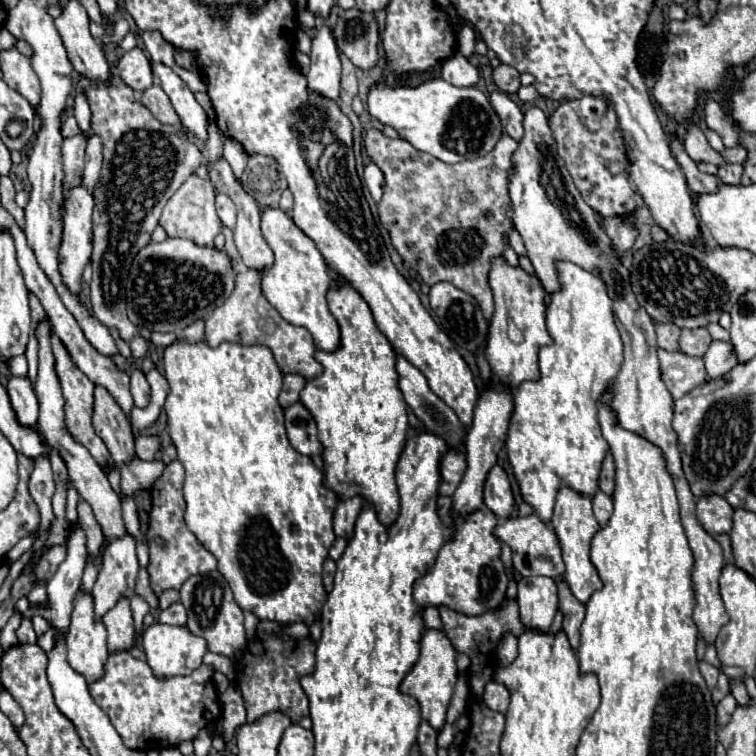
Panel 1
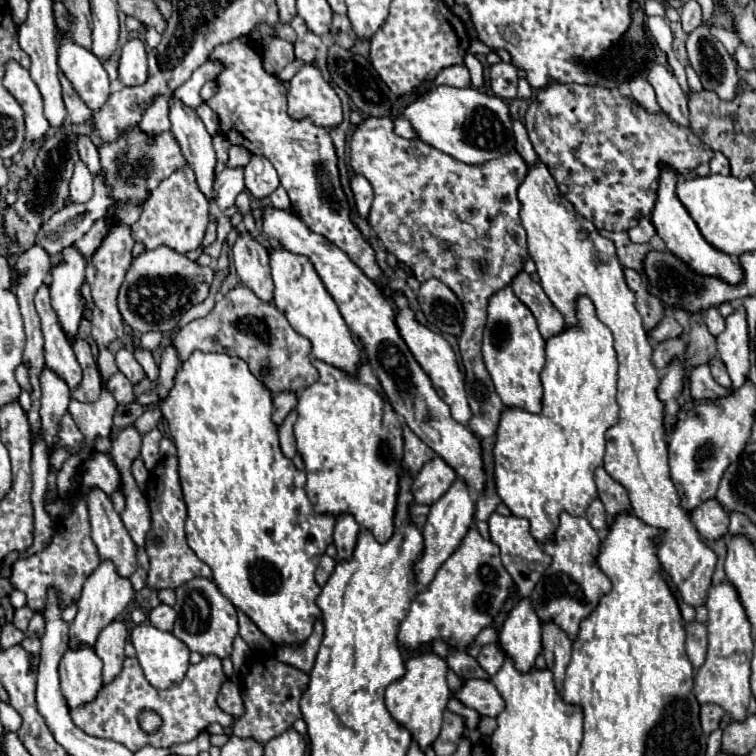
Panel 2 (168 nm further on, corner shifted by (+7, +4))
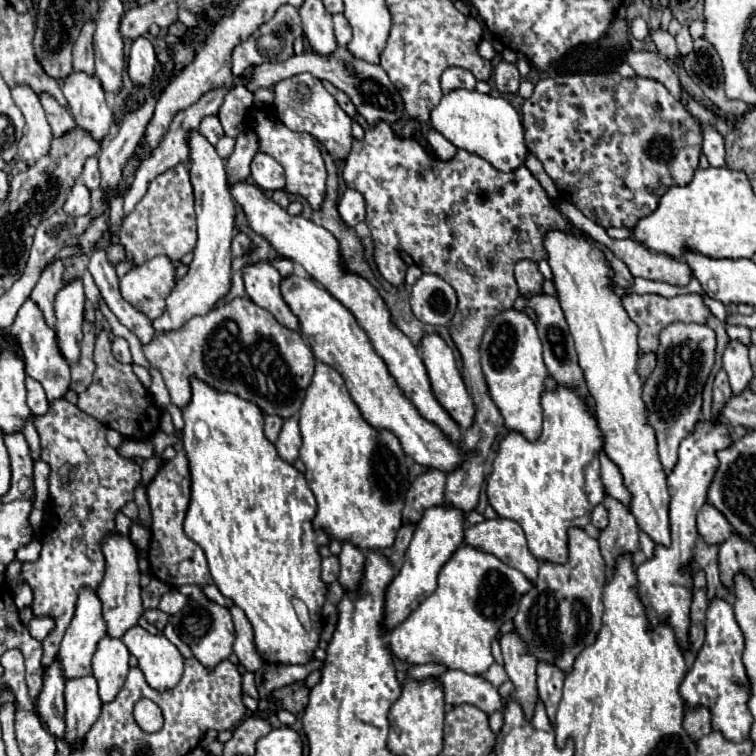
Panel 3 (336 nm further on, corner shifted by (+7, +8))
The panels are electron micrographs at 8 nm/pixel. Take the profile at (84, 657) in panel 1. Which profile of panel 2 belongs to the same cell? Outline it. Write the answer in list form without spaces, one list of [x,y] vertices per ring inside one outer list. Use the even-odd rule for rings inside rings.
[[[68,648],[60,662],[60,686],[68,708],[78,708],[96,698],[102,688],[102,662],[92,648]]]

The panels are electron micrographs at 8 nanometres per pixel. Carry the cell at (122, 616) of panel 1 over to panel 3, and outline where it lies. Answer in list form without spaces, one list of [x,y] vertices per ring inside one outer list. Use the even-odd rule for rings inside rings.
[[[104,636],[98,642],[98,650],[92,658],[92,674],[98,680],[98,694],[102,702],[110,702],[124,686],[124,678],[128,674],[128,658],[130,652],[122,638]]]

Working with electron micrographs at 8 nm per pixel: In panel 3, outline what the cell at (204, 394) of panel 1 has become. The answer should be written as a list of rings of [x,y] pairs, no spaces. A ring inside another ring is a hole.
[[[190,376],[190,386],[192,386],[192,398],[190,402],[182,408],[182,418],[184,418],[184,430],[182,430],[182,444],[184,444],[184,452],[188,456],[188,462],[190,462],[190,480],[192,480],[192,496],[190,496],[190,506],[188,506],[188,512],[186,512],[186,520],[184,520],[184,532],[190,540],[194,540],[206,554],[208,558],[208,566],[210,566],[210,574],[214,578],[214,584],[218,586],[218,590],[230,598],[236,606],[240,606],[244,610],[244,614],[248,616],[252,628],[254,628],[254,642],[256,642],[256,648],[258,652],[262,654],[262,658],[266,662],[276,662],[276,664],[306,664],[314,658],[314,648],[318,646],[320,642],[320,612],[322,612],[322,604],[326,600],[326,584],[320,580],[320,554],[318,554],[318,548],[320,546],[328,546],[330,544],[330,534],[326,534],[322,528],[316,528],[314,526],[314,516],[316,516],[316,500],[314,500],[314,494],[312,490],[308,488],[306,484],[306,478],[302,472],[298,472],[292,464],[284,462],[274,444],[264,436],[264,412],[262,408],[252,402],[252,400],[244,400],[240,398],[238,394],[234,392],[218,392],[216,388],[212,388],[208,382],[196,378],[196,376]],[[198,424],[204,424],[206,426],[206,432],[204,434],[198,434]],[[292,598],[298,598],[302,600],[308,610],[310,610],[310,620],[312,620],[312,628],[306,630],[302,626],[302,622],[298,620],[296,616],[296,610],[292,606]]]

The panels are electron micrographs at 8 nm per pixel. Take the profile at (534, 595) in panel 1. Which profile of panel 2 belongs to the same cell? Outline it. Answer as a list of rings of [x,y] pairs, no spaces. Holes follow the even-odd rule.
[[[520,600],[506,618],[500,632],[500,646],[508,658],[512,658],[516,670],[526,674],[542,648],[542,624],[534,614],[530,600]]]

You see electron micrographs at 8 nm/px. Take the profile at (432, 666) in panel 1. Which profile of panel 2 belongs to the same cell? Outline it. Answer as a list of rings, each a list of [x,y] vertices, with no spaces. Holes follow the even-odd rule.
[[[420,652],[406,662],[406,674],[386,688],[386,708],[392,718],[402,724],[410,734],[412,740],[426,750],[440,734],[442,714],[450,700],[450,688],[446,684],[448,664],[438,658],[434,652]]]

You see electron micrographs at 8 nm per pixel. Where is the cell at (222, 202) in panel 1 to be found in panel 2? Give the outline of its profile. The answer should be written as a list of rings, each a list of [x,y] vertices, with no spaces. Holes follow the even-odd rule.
[[[224,168],[214,182],[216,190],[216,204],[220,210],[234,206],[236,196],[244,190],[244,168]]]

